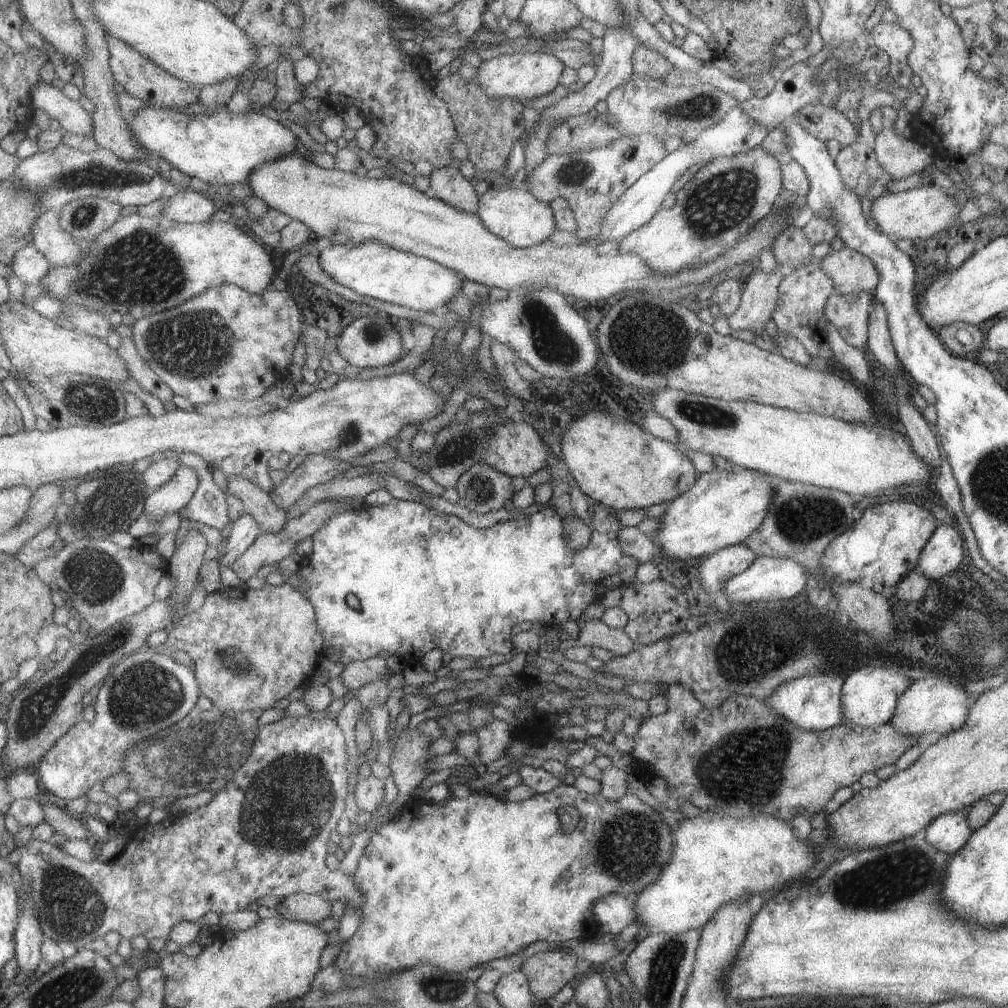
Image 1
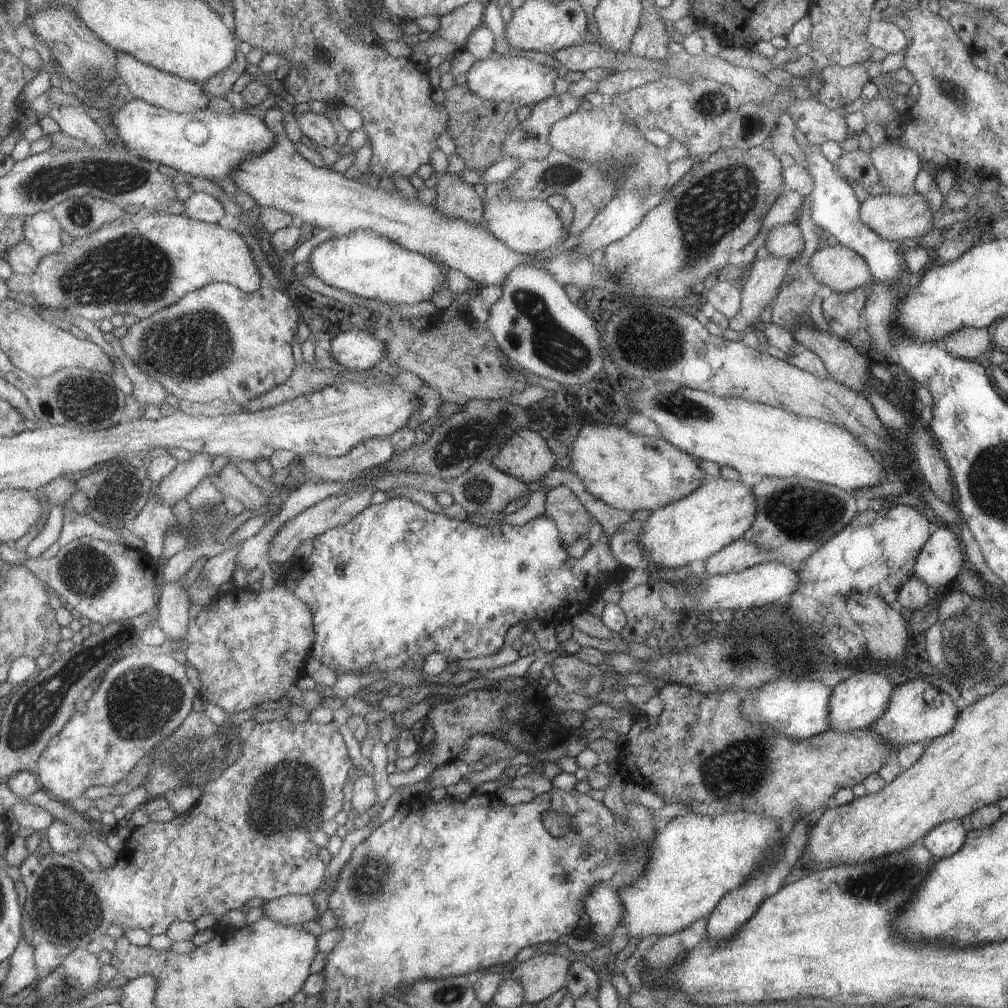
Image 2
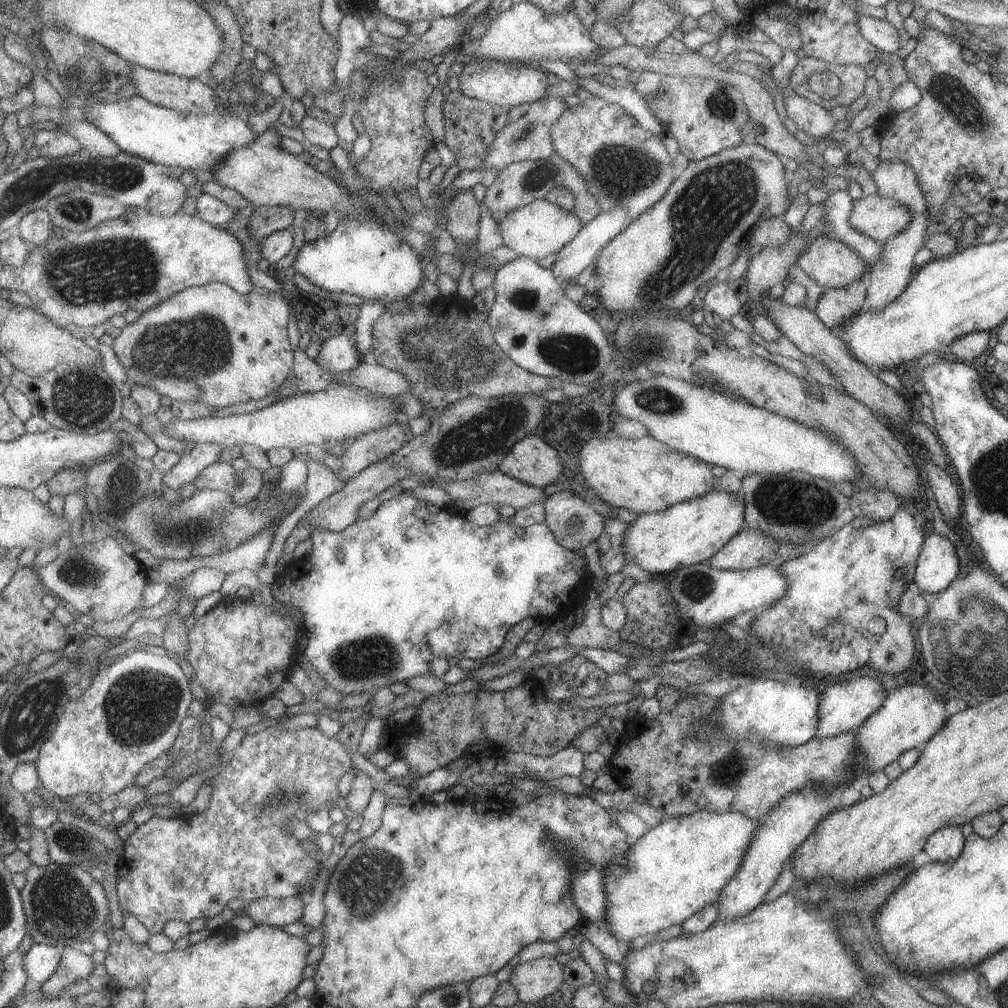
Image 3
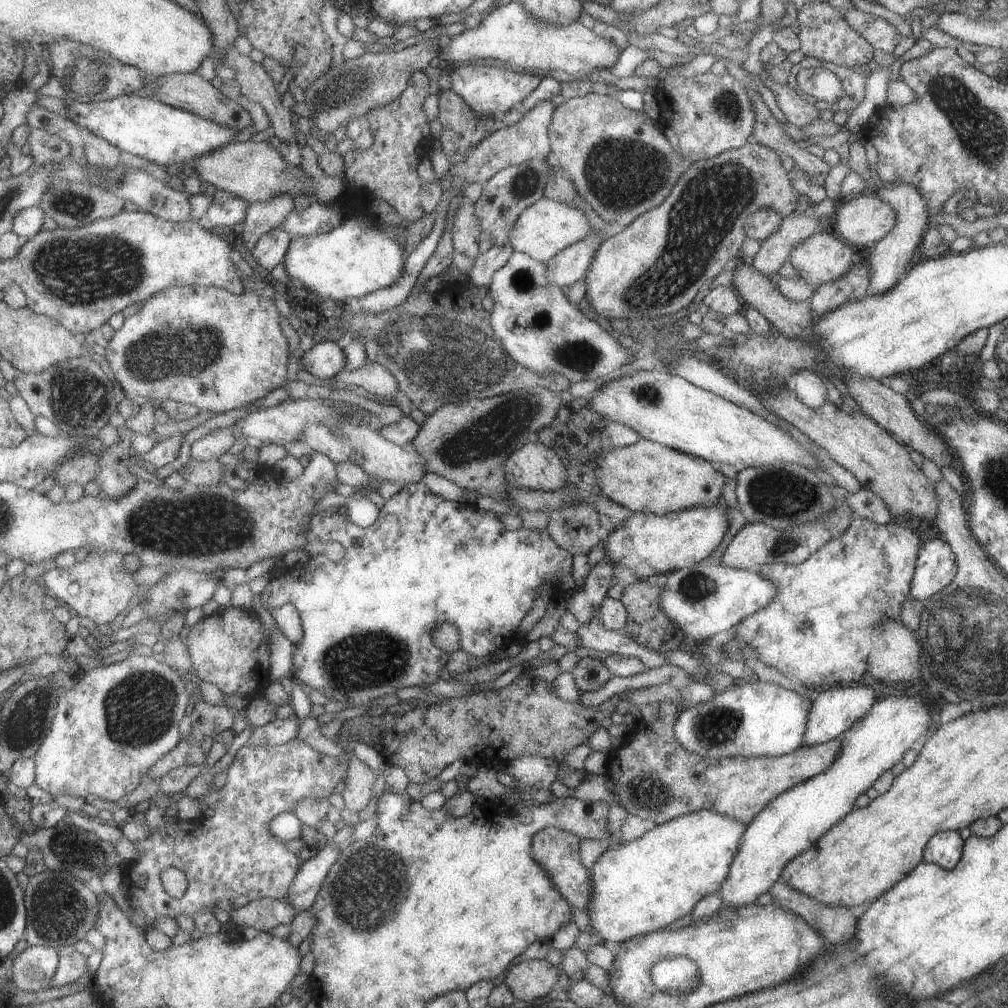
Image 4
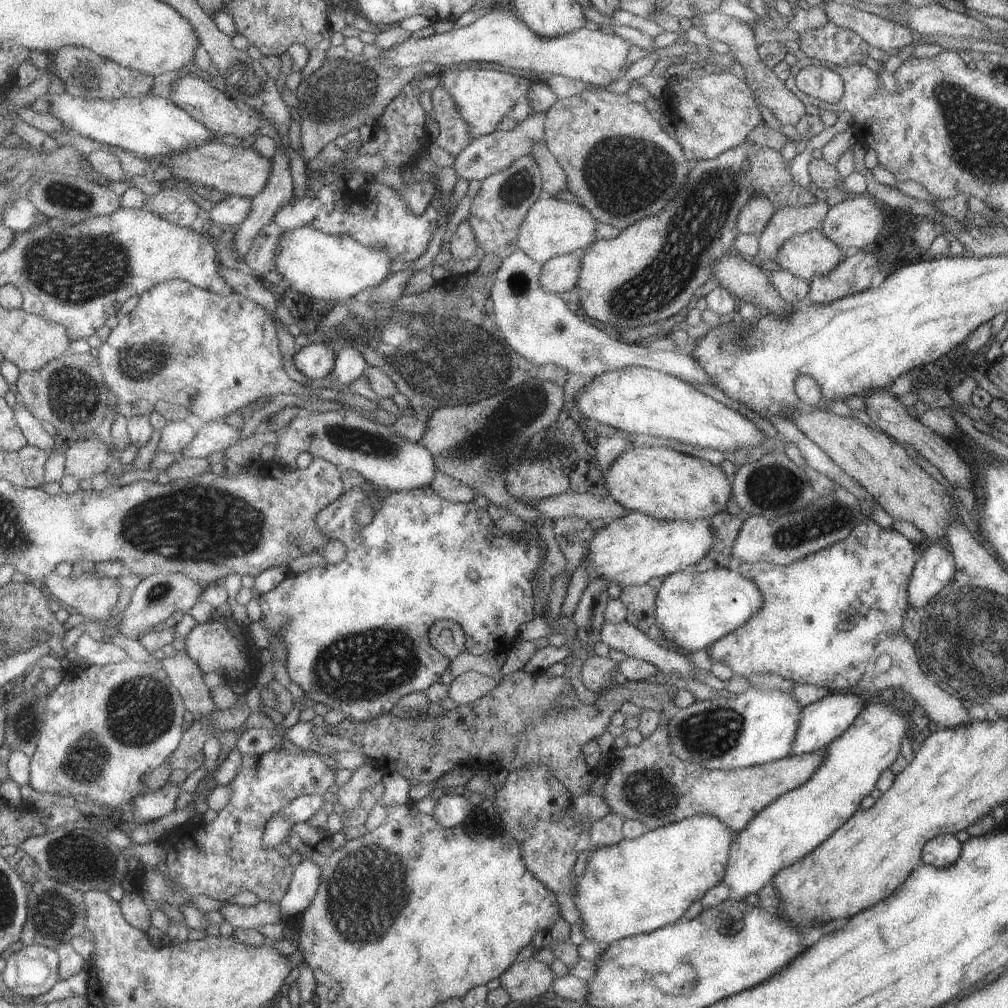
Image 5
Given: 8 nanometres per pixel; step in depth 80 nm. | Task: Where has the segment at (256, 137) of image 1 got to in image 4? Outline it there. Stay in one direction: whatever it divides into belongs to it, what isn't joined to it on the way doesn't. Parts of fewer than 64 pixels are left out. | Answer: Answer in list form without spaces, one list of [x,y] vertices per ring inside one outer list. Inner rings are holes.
[[[132,94],[108,101],[80,101],[71,97],[65,102],[63,113],[81,128],[118,146],[127,156],[141,157],[163,166],[183,164],[188,167],[197,157],[236,140],[235,129],[171,106],[157,97]]]

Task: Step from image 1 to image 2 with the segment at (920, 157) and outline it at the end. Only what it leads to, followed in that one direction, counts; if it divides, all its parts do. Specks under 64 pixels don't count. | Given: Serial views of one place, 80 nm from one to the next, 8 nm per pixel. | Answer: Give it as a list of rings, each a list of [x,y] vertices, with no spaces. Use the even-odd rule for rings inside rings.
[[[886,137],[878,148],[871,150],[870,159],[878,174],[877,183],[883,186],[885,193],[904,197],[915,192],[913,189],[913,180],[915,180],[915,176],[917,176],[917,173],[922,168],[920,167],[918,156],[913,151],[894,145]]]

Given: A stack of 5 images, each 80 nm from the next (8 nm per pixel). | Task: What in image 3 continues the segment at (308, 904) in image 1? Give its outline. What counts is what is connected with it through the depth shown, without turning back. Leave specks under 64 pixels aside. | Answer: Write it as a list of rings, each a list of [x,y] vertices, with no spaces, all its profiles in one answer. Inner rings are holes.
[[[299,896],[286,899],[265,897],[251,901],[244,909],[245,915],[243,916],[250,917],[254,926],[269,925],[270,927],[281,928],[285,924],[299,920],[304,902]]]

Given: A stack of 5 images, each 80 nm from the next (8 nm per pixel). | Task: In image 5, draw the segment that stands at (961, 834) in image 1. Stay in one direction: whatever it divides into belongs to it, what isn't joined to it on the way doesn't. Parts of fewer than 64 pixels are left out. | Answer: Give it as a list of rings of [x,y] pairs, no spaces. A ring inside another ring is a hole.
[[[938,834],[924,843],[920,862],[935,868],[948,867],[960,855],[961,845],[955,835]]]

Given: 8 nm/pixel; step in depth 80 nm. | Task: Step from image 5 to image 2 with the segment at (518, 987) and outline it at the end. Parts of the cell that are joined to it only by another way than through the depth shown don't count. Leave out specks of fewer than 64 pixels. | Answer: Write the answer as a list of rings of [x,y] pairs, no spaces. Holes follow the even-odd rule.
[[[541,953],[517,964],[510,977],[521,985],[525,1002],[539,1002],[564,986],[568,966],[559,954]]]

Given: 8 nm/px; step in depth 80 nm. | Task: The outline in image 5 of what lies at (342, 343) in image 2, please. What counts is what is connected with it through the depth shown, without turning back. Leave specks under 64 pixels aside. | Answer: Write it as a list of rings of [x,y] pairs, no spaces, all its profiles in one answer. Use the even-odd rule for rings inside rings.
[[[310,343],[294,352],[291,363],[307,380],[317,380],[332,371],[334,356],[325,343]]]

